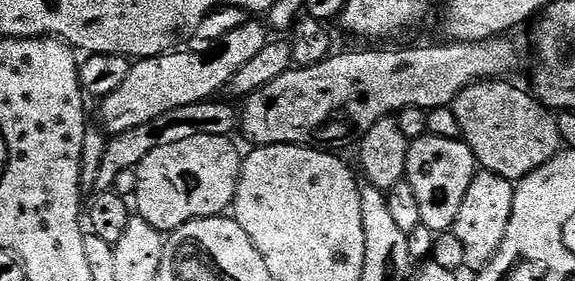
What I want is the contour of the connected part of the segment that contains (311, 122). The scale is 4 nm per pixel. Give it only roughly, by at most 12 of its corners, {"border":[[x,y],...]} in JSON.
{"border":[[508,38],[332,54],[243,101],[256,146],[336,150],[508,78]]}

